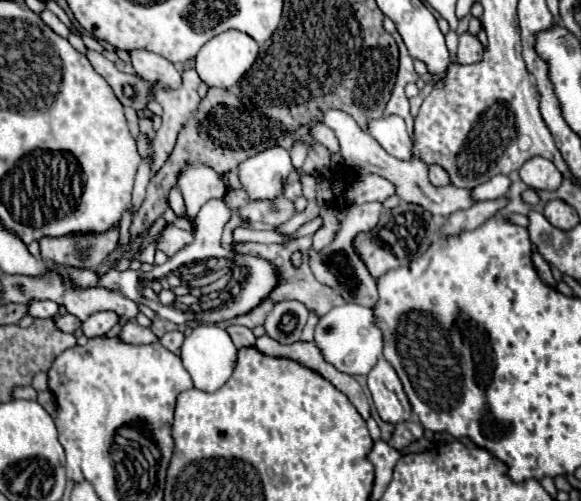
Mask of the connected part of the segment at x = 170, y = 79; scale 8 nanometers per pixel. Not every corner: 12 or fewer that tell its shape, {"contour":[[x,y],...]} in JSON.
{"contour":[[130,50],[138,76],[162,88],[180,86],[180,70],[148,50]]}

